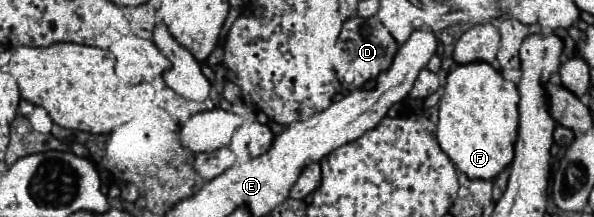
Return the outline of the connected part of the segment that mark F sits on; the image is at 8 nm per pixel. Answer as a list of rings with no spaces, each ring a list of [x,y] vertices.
[[[488,63],[456,65],[450,71],[438,107],[436,137],[440,149],[468,179],[494,181],[512,163],[518,137],[518,99],[516,85],[502,79]]]

